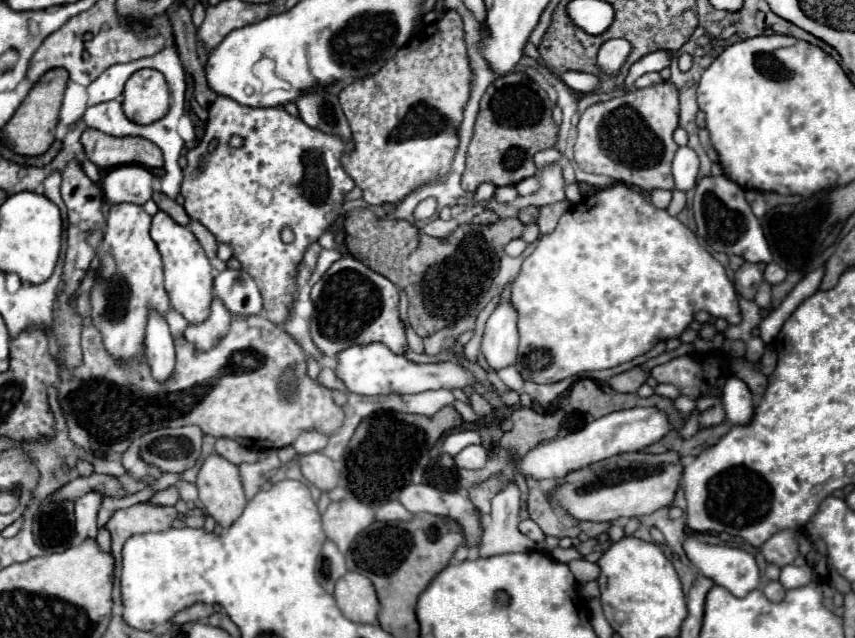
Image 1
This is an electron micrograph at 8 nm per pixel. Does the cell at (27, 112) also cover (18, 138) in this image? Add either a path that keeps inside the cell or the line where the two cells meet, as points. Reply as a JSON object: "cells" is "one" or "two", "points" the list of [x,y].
{"cells":"one","points":[[21,125]]}

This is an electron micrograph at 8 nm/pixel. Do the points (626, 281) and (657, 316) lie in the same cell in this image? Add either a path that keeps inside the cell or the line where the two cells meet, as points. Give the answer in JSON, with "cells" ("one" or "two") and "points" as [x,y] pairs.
{"cells":"one","points":[[629,316],[645,327],[655,321]]}

